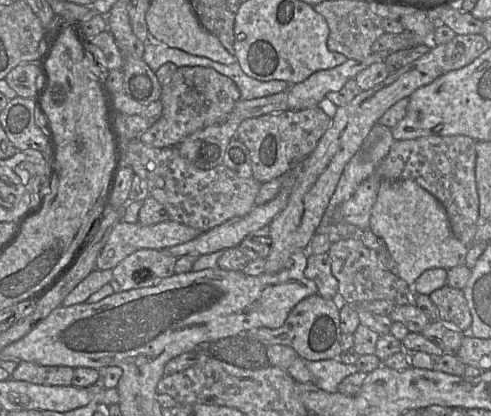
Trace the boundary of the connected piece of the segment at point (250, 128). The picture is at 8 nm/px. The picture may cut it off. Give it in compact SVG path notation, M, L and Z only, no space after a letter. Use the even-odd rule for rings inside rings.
M319 106L302 110L286 110L244 119L236 138L245 144L252 160L253 178L261 183L286 174L307 158L331 125L332 118Z

